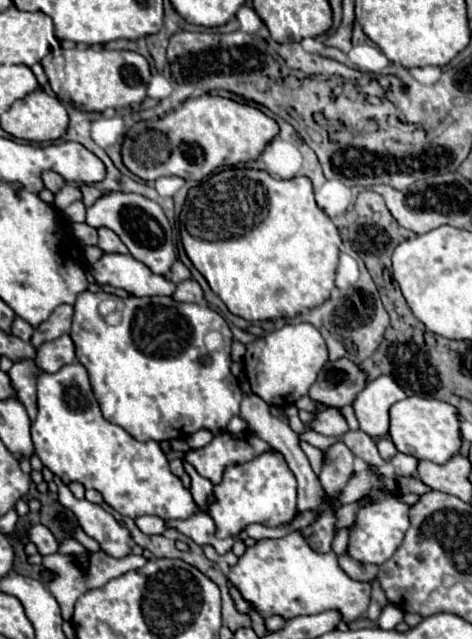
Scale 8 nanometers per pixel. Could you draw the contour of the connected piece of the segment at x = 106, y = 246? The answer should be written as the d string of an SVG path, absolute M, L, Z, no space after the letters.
M99 228L99 248L107 254L129 254L127 246L109 228Z

